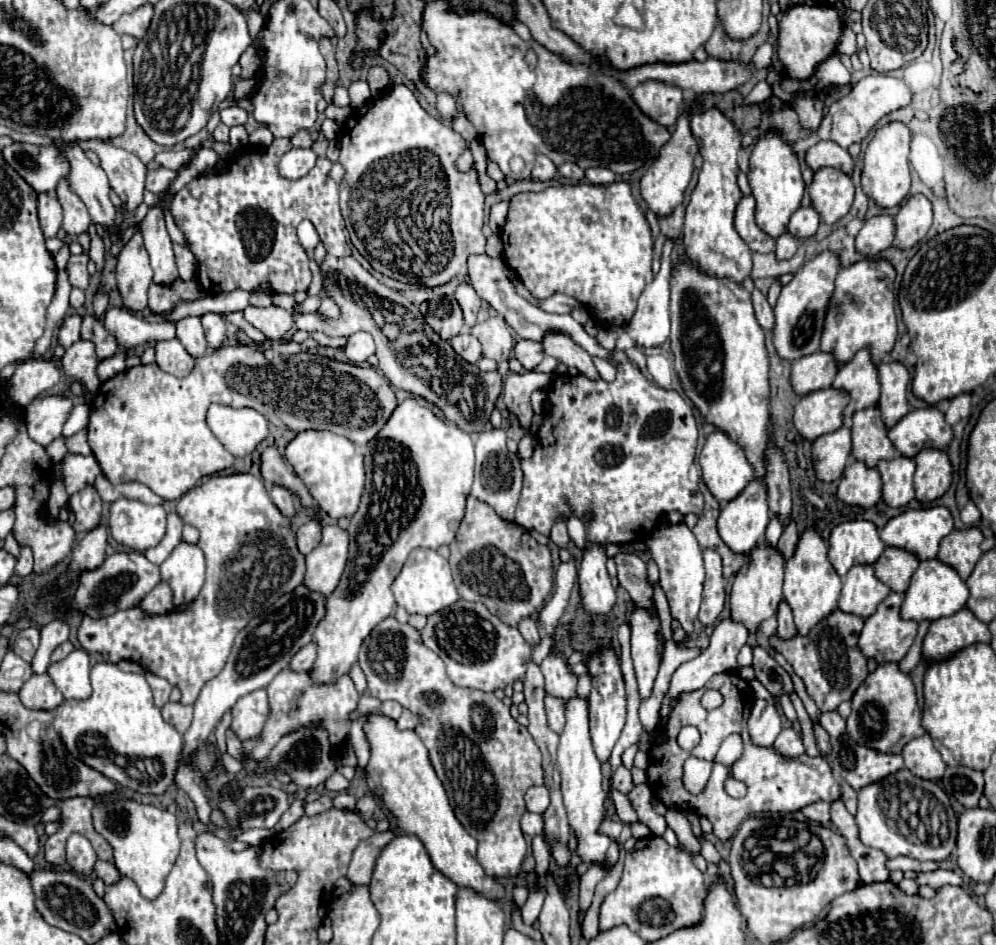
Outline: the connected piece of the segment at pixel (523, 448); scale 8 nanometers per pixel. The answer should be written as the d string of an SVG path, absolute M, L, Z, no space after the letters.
M526 435L521 439L518 445L518 456L524 460L526 458L530 458L533 454L533 448L534 448L534 437L531 435Z

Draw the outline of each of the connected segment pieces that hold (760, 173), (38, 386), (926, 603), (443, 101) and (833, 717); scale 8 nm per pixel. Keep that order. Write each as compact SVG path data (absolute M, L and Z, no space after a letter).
M766 132L754 148L750 156L750 170L748 170L748 182L752 188L752 196L756 198L756 224L762 232L766 232L770 238L780 238L786 228L790 216L800 208L800 200L804 194L804 180L800 172L798 158L790 144L784 140L778 140L774 132Z
M28 360L22 362L14 376L8 380L6 394L12 404L26 408L40 392L48 390L60 380L60 370L54 360Z
M924 560L920 562L918 570L912 574L910 578L910 586L904 594L904 602L900 608L900 616L904 620L914 620L914 622L922 622L922 620L938 620L944 616L952 616L954 612L962 610L966 600L968 600L968 588L964 584L964 580L958 576L958 572L938 560Z
M444 92L438 94L438 106L436 106L436 110L438 110L438 114L440 114L442 120L452 122L454 116L456 116L456 102L454 102L454 98L450 94L444 94Z
M838 712L820 714L820 724L832 738L838 738L838 736L842 736L846 732L846 720Z

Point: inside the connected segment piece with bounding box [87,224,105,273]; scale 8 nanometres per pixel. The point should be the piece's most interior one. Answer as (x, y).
(96, 252)

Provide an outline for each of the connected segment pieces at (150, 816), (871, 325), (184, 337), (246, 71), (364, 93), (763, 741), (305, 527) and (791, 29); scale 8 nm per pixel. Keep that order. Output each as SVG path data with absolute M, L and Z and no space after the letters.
M110 796L102 800L104 804L96 806L92 814L94 826L112 844L116 868L120 870L122 876L130 878L138 886L144 898L156 900L180 852L176 816L170 814L168 810L154 808L148 804L138 804L134 800L116 800Z
M872 258L860 260L838 272L834 282L834 292L824 318L822 332L822 352L830 352L838 366L848 364L854 354L862 348L870 352L872 364L880 364L882 358L894 348L898 328L894 312L894 278L896 272L888 260Z
M182 318L178 322L176 338L184 344L184 348L188 350L190 356L202 358L206 354L206 338L202 332L200 318Z
M250 46L244 56L240 58L240 66L242 66L242 74L240 78L254 78L258 76L258 70L260 70L260 56L258 56L258 50L254 46Z
M352 82L348 88L350 94L350 106L362 106L366 104L366 100L370 100L370 88L366 82Z
M756 700L752 706L752 714L748 718L748 734L756 746L770 748L776 740L776 736L782 730L780 712L776 704L770 704L766 700Z
M310 520L306 524L302 524L298 530L296 530L296 544L298 544L298 550L306 556L308 552L312 552L318 544L320 544L320 536L322 536L322 528L316 520Z
M798 4L786 10L780 18L780 42L778 42L778 60L784 66L784 74L792 80L808 80L814 76L822 60L836 52L836 42L844 24L834 6L824 4Z

